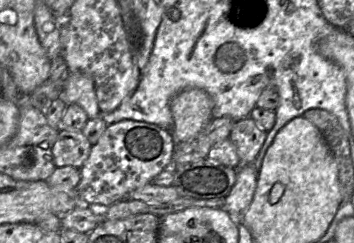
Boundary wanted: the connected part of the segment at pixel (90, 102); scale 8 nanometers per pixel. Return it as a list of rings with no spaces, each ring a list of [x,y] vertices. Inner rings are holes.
[[[70,72],[60,98],[68,105],[78,104],[89,119],[100,116],[94,81],[88,74]]]

